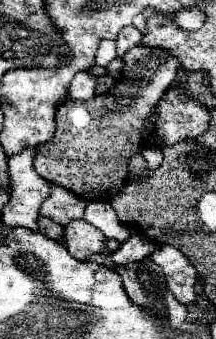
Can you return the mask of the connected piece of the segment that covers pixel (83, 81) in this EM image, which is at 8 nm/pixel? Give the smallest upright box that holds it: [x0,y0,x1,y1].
[66,72,98,100]

